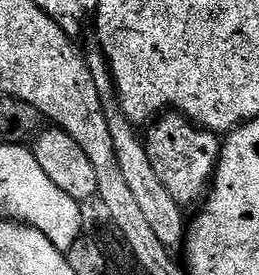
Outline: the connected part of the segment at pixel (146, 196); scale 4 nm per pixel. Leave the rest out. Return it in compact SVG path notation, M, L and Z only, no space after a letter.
M92 43L89 49L86 49L86 60L88 69L94 79L94 87L98 87L98 95L104 104L104 115L108 120L110 135L114 141L114 155L118 155L118 167L122 167L122 175L126 179L130 192L134 194L134 199L138 203L138 208L142 210L142 216L150 223L154 235L162 241L167 247L174 246L176 236L183 234L186 229L186 217L180 204L162 187L158 179L158 174L154 167L150 167L150 155L146 155L141 134L137 128L129 121L128 116L118 108L116 96L116 87L112 84L112 72L108 69L108 60L104 57L104 52L100 50L99 44Z

